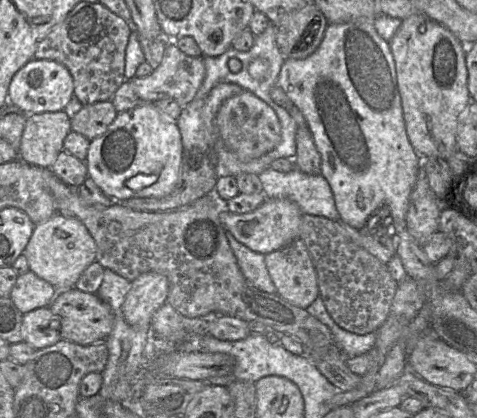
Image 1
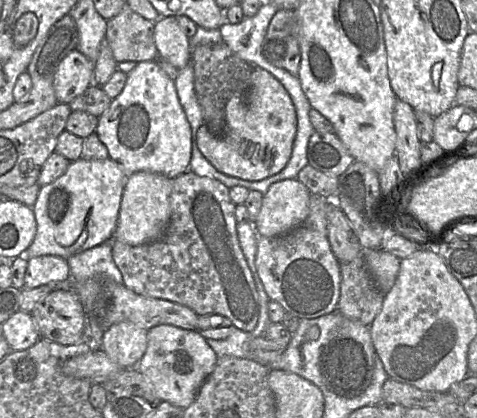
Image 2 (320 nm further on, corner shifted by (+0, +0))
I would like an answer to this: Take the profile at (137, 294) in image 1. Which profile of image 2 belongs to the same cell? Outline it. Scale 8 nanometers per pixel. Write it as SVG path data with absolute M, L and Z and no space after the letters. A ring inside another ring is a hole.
M122 321L104 331L101 350L123 369L135 368L147 348L147 331Z

